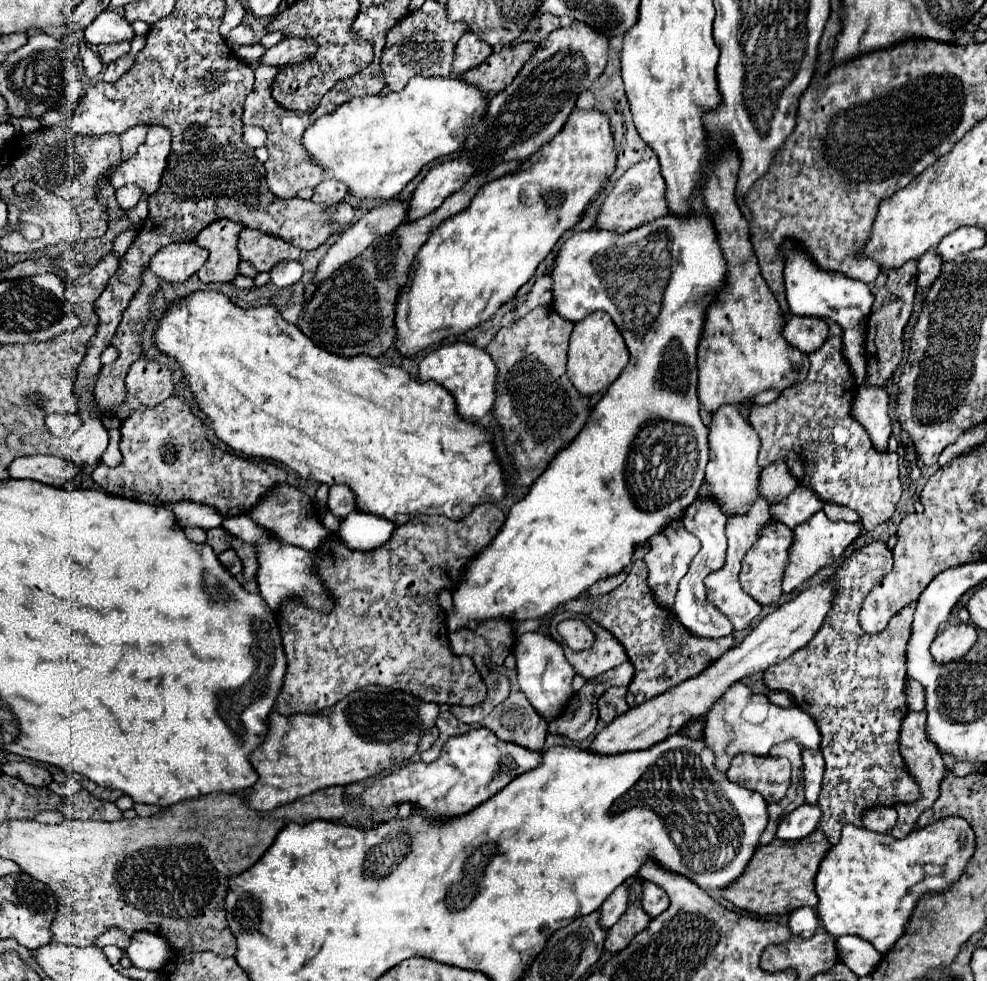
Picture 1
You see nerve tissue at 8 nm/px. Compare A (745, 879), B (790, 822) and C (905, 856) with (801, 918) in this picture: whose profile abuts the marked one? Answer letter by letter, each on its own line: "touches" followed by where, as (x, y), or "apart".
A: touches (799, 907)
B: apart
C: touches (817, 917)

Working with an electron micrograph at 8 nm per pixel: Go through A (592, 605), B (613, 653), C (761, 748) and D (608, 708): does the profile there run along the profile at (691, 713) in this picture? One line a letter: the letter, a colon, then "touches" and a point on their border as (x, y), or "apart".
A: touches (688, 678)
B: apart
C: touches (722, 695)
D: touches (618, 715)

